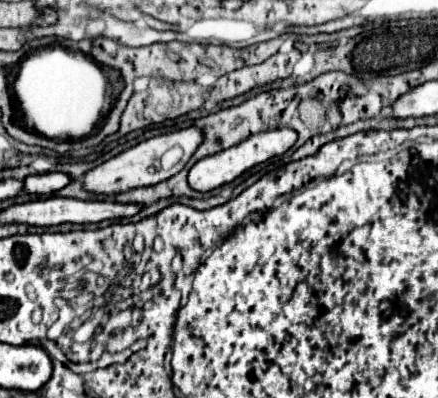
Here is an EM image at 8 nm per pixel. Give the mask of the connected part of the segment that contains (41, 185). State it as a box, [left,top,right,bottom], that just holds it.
[24,173,70,195]

